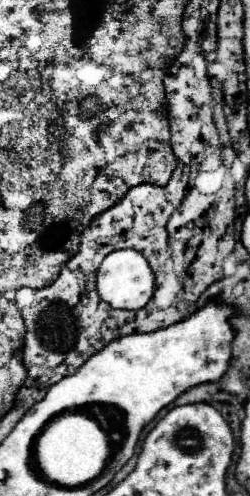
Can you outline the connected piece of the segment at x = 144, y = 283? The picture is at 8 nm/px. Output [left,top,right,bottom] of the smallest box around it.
[97,248,155,310]

